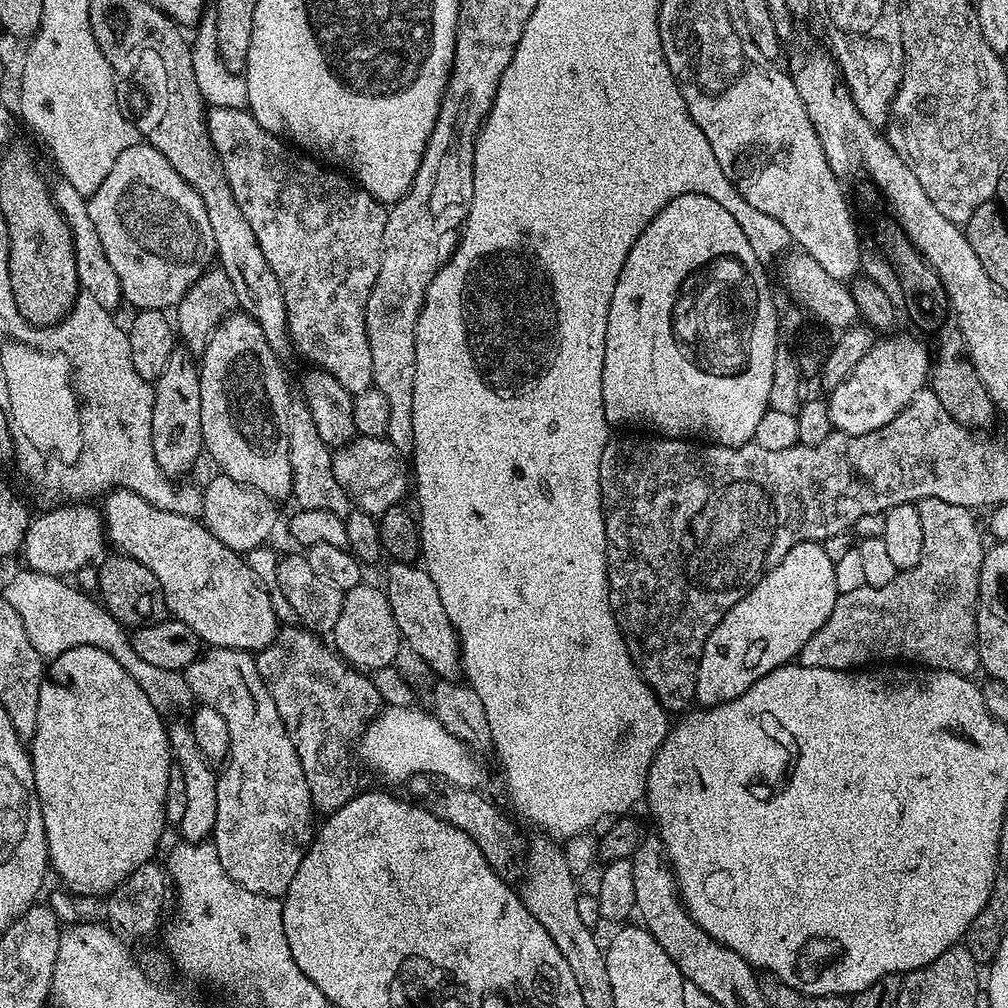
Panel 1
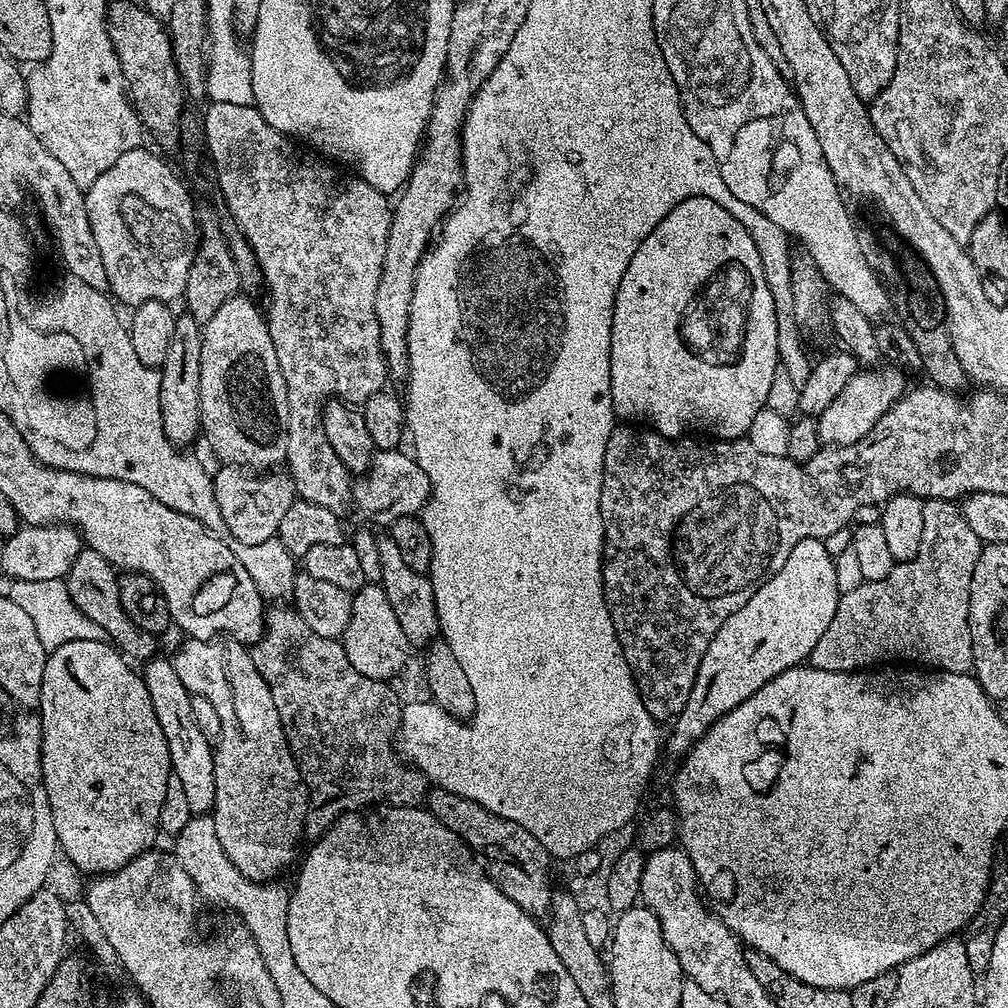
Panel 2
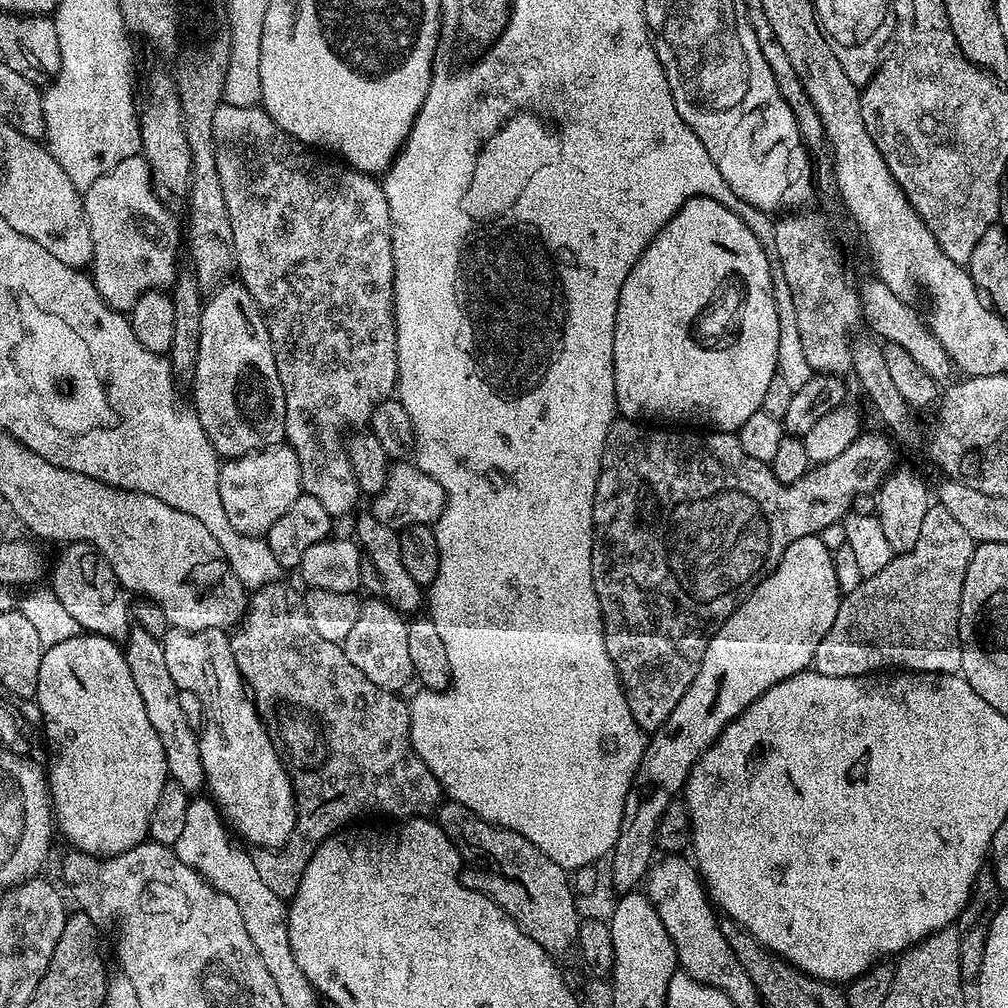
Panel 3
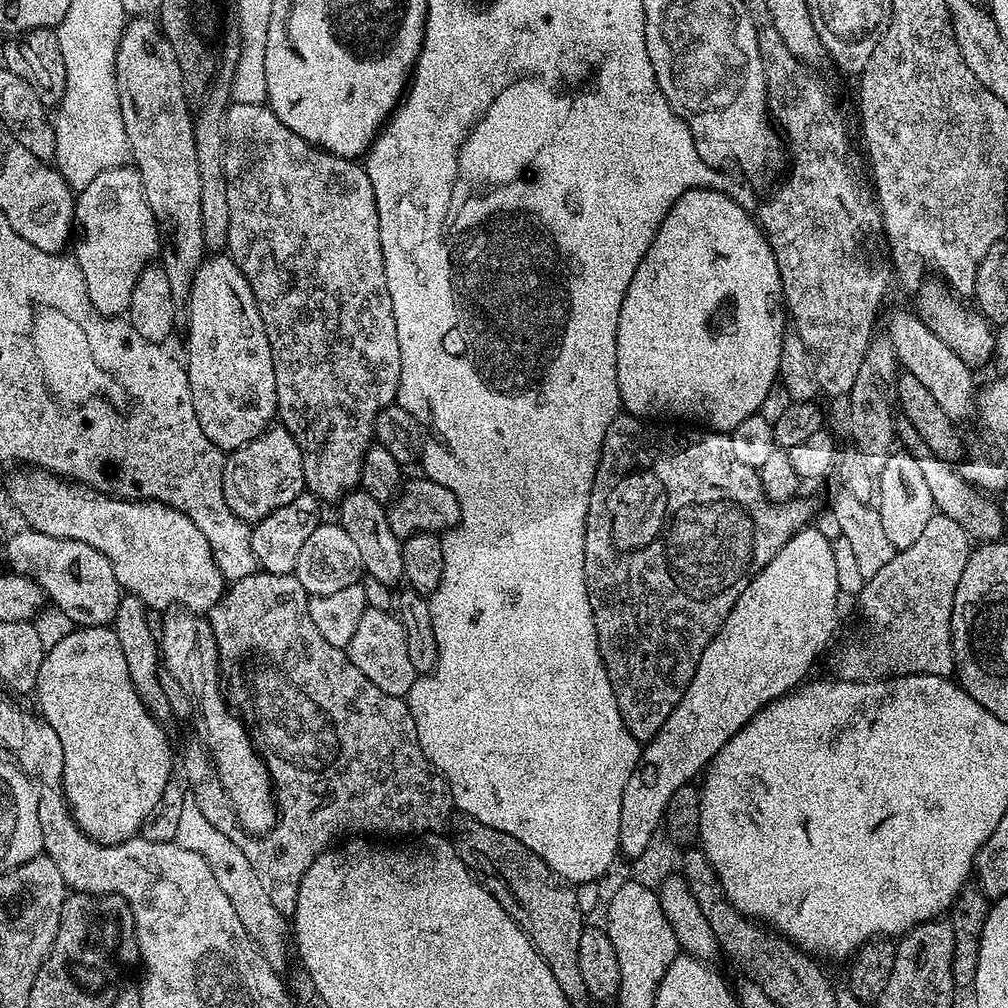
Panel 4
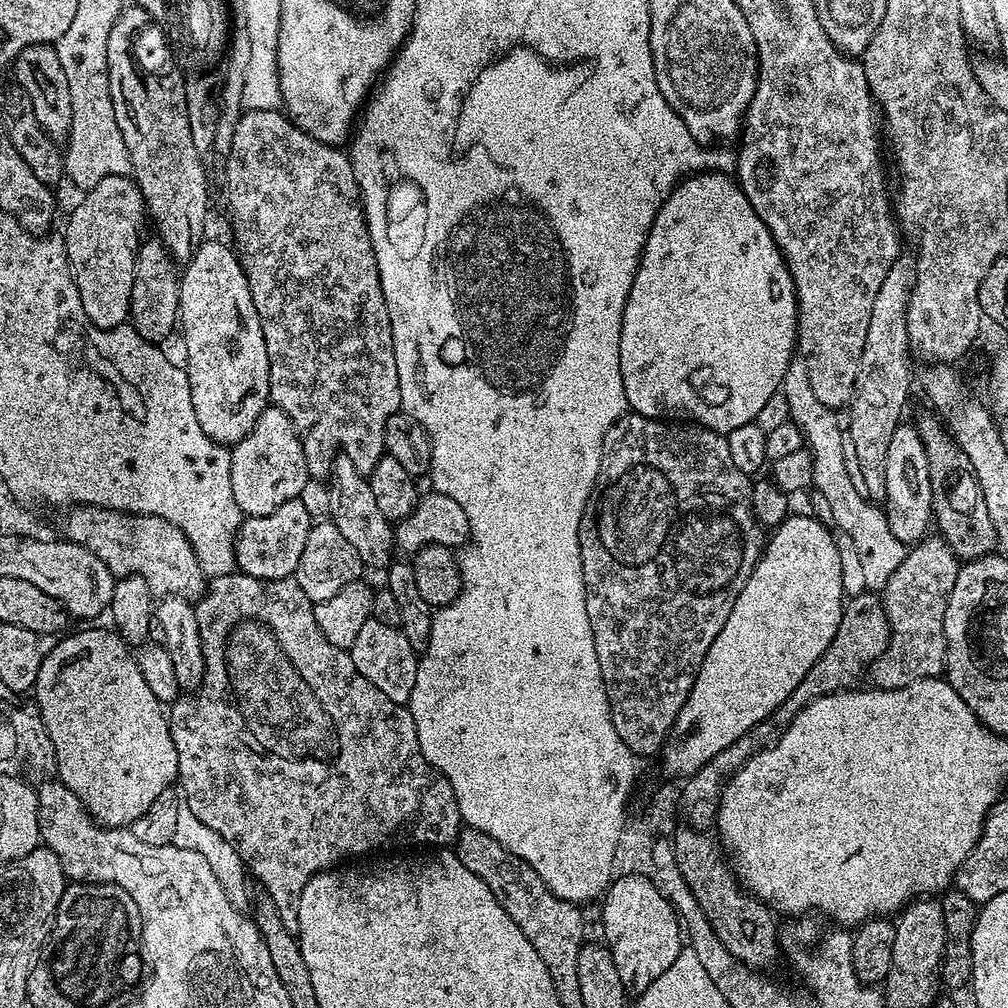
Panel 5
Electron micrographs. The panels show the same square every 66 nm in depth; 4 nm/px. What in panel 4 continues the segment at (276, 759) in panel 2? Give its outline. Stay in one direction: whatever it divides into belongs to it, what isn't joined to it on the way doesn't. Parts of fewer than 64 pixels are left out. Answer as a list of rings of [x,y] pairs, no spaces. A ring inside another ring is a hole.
[[[172,610],[165,616],[168,617],[163,617],[162,634],[158,637],[163,667],[166,669],[166,672],[169,672],[176,679],[176,684],[182,691],[193,692],[194,695],[200,696],[196,700],[196,712],[200,715],[200,721],[196,724],[196,732],[200,735],[201,741],[199,740],[199,743],[212,758],[216,776],[222,782],[224,791],[228,794],[228,803],[231,811],[236,813],[236,821],[243,826],[245,832],[253,834],[269,832],[276,825],[278,813],[272,780],[268,776],[268,764],[266,760],[263,760],[256,753],[256,748],[252,745],[252,740],[248,737],[248,732],[244,729],[243,722],[239,720],[241,717],[230,707],[225,693],[224,696],[220,693],[220,684],[222,688],[220,655],[218,654],[216,639],[212,633],[212,627],[208,625],[207,619],[203,615],[187,610]]]

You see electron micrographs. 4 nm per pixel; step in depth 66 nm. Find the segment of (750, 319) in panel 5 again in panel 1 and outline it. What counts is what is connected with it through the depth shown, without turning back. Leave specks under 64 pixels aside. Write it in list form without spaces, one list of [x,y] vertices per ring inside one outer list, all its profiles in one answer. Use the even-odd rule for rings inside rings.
[[[682,194],[678,198],[667,201],[656,215],[649,219],[646,230],[640,231],[632,248],[627,249],[624,265],[618,274],[618,286],[614,286],[614,298],[610,298],[610,314],[606,322],[606,358],[602,366],[602,406],[609,425],[620,427],[620,430],[636,430],[632,428],[645,428],[643,431],[657,436],[666,436],[670,440],[690,440],[693,442],[707,442],[737,448],[743,444],[753,443],[755,430],[765,411],[769,409],[770,381],[774,378],[774,364],[758,364],[758,368],[750,368],[747,374],[742,374],[737,381],[715,380],[715,378],[702,378],[701,373],[696,373],[692,365],[684,364],[683,356],[679,356],[672,343],[668,332],[668,307],[672,301],[672,292],[676,292],[679,276],[691,267],[692,263],[704,260],[704,252],[740,252],[741,259],[748,260],[751,250],[750,242],[744,239],[742,226],[736,224],[734,214],[730,214],[724,207],[718,206],[714,198],[706,198],[706,194]]]

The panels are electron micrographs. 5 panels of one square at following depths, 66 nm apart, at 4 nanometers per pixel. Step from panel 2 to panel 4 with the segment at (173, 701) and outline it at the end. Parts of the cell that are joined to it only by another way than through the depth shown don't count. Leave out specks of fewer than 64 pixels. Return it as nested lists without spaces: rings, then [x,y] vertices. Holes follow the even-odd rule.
[[[124,594],[116,601],[116,617],[110,625],[118,638],[118,646],[122,646],[122,654],[126,658],[126,666],[130,670],[130,682],[134,682],[134,690],[138,690],[138,698],[148,708],[148,712],[158,721],[168,722],[172,716],[172,704],[168,701],[168,692],[160,681],[162,657],[158,637],[150,634],[150,609],[137,596]]]

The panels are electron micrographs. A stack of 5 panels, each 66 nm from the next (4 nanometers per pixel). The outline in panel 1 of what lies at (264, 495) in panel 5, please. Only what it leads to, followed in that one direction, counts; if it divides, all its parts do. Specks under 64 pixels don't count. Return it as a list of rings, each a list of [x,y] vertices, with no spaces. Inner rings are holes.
[[[216,474],[216,477],[213,478],[212,481],[209,482],[208,485],[203,485],[202,488],[204,494],[204,511],[202,513],[202,523],[205,528],[210,530],[210,534],[214,534],[214,538],[218,538],[218,542],[222,542],[229,548],[230,550],[234,550],[235,552],[239,552],[241,554],[247,554],[250,552],[257,551],[261,546],[267,545],[264,544],[268,540],[268,535],[271,534],[272,531],[276,528],[276,508],[277,505],[272,501],[268,496],[263,496],[260,492],[255,492],[252,488],[248,488],[244,484],[239,484],[238,482],[234,482],[234,478],[230,478],[229,476],[223,474]]]

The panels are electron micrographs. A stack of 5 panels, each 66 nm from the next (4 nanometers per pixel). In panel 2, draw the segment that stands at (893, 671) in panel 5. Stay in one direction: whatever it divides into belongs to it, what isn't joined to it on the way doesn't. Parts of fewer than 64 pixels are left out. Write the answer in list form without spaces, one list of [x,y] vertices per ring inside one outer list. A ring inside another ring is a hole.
[[[926,500],[922,506],[922,546],[914,558],[893,563],[890,574],[881,580],[865,580],[858,590],[841,595],[834,619],[826,626],[818,646],[807,663],[818,670],[855,672],[880,666],[883,660],[909,660],[909,665],[923,666],[938,672],[972,672],[970,646],[970,578],[978,566],[982,542],[970,525],[959,503],[950,500]]]

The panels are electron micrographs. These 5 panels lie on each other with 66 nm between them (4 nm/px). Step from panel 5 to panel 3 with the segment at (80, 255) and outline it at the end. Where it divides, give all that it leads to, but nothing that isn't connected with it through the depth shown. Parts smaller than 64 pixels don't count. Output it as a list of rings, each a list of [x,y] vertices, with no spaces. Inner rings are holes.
[[[137,154],[118,162],[114,170],[102,174],[94,186],[83,193],[84,213],[90,226],[90,238],[94,242],[94,254],[90,275],[98,294],[116,312],[131,313],[133,306],[143,292],[167,289],[176,283],[176,251],[182,248],[182,224],[176,221],[169,205],[161,200],[152,187],[152,171],[143,155]]]

